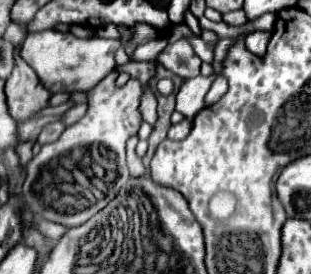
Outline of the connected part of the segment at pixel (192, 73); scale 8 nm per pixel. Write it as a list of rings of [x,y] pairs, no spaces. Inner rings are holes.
[[[180,39],[176,43],[168,43],[168,47],[158,55],[158,63],[162,63],[168,71],[176,71],[182,79],[196,77],[200,73],[200,59],[192,51],[190,43],[186,39]]]

